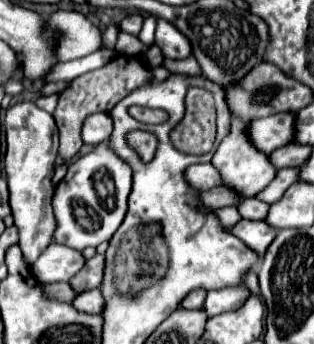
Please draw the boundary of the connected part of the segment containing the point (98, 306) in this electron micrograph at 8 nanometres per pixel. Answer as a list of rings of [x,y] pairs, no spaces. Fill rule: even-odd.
[[[92,289],[92,291],[84,291],[84,293],[76,295],[76,301],[72,301],[72,307],[76,307],[76,311],[84,311],[84,313],[102,313],[104,299],[102,299],[100,289]]]

